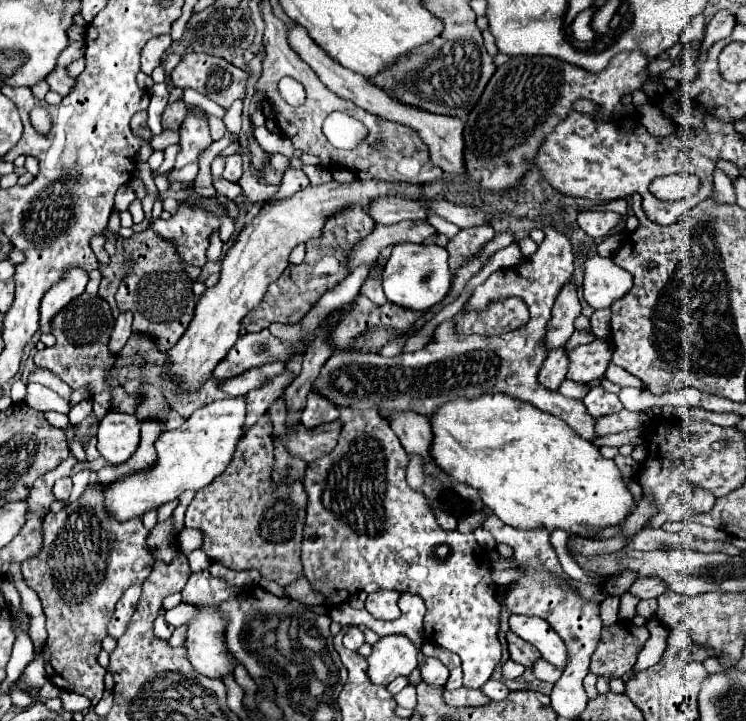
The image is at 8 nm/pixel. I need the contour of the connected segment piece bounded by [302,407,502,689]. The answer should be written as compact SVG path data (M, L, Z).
M340 409L340 437L338 445L324 457L306 467L304 487L308 493L308 517L302 541L302 565L314 591L320 591L326 599L326 607L342 605L350 595L360 591L368 583L378 583L380 589L416 593L426 603L424 637L436 645L442 645L462 659L464 687L482 687L502 657L498 641L500 603L496 601L496 583L492 581L492 561L484 547L480 547L472 533L462 535L458 531L442 529L422 493L412 491L406 485L404 473L408 457L388 421L376 411L352 411Z

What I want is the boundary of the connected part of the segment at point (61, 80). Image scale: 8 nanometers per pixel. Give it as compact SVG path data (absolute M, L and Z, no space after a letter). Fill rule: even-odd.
M56 67L56 69L46 77L46 83L50 85L52 91L56 91L56 93L60 93L60 95L66 95L66 93L72 89L74 79L66 73L66 69Z

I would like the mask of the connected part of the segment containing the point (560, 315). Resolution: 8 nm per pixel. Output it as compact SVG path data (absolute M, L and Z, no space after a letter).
M572 277L560 291L554 309L552 309L552 323L548 327L548 349L562 347L570 335L574 333L574 319L582 313L582 305L576 293L576 279Z

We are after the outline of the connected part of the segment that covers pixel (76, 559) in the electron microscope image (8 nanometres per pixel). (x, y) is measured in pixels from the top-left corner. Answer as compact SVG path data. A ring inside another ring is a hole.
M142 421L138 451L122 465L100 469L100 485L86 489L78 499L78 503L86 507L78 513L86 517L68 517L66 509L48 513L44 519L44 551L36 559L22 563L24 581L38 593L46 615L48 641L44 645L44 659L48 681L60 689L86 695L92 705L96 705L104 693L106 669L98 665L98 653L102 651L102 639L108 635L106 625L114 615L114 605L130 585L142 585L154 565L148 547L148 531L142 521L130 519L128 523L118 523L108 517L108 513L104 513L102 489L118 477L150 467L156 461L154 441L162 429L158 421ZM96 519L100 527L96 527Z

